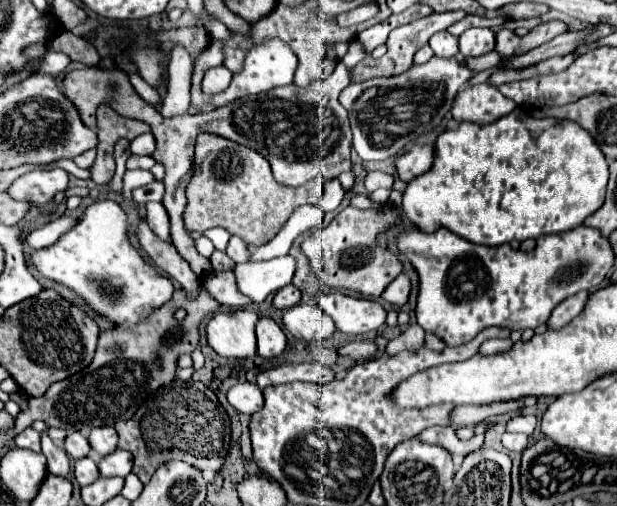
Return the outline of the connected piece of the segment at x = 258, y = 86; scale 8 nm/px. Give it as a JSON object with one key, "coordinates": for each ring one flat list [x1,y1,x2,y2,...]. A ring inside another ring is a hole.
{"coordinates":[[269,39,269,41,253,47,247,53,245,63,243,63,243,73,233,75,233,83,223,93,213,95,211,103,213,103,213,107,221,107,221,105,237,99,237,97,245,97,245,95,251,95,251,93,261,93,261,91,281,87,281,85,289,85,289,83,293,83,295,67,297,67,297,61,291,55,291,49,279,39]]}

